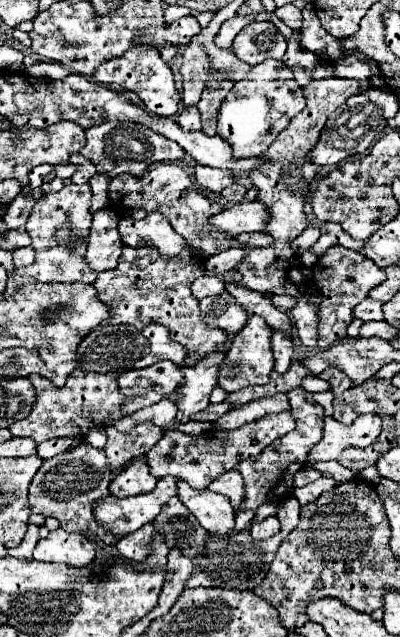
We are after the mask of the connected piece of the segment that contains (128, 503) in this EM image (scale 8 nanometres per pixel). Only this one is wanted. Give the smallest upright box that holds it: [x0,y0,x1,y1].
[94,479,176,539]

